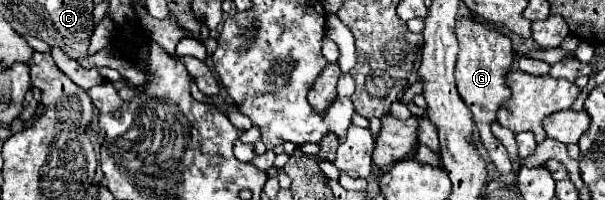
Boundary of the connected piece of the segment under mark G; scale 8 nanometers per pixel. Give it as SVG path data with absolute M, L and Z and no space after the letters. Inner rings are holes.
M459 18L455 22L455 36L459 42L459 56L455 62L455 86L459 90L459 96L463 98L463 102L467 104L467 108L473 114L473 120L477 124L479 130L479 138L483 142L483 146L489 150L489 156L493 160L493 164L497 166L497 170L501 174L509 174L511 172L511 160L507 156L505 146L491 134L491 122L495 120L495 112L499 110L499 106L503 102L507 102L509 98L509 90L505 84L505 76L507 70L511 70L513 66L513 48L511 48L511 40L497 32L495 28L475 22L471 18Z

